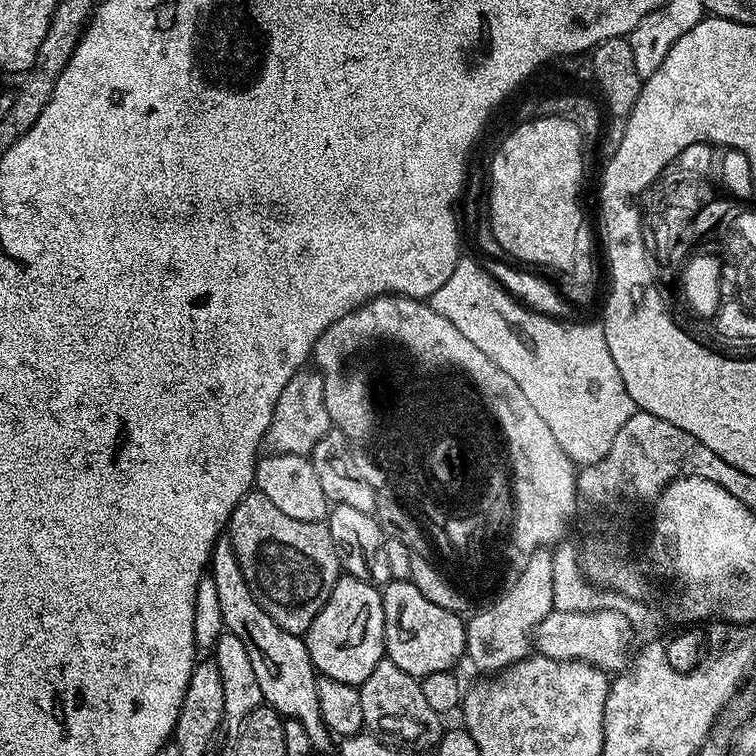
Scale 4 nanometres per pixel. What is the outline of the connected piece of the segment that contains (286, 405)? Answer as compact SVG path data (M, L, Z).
M301 370L294 378L290 378L290 382L286 382L286 390L282 390L278 406L274 406L274 418L270 418L263 442L263 447L269 453L308 456L316 443L334 427L326 408L324 377L319 371L308 371Z

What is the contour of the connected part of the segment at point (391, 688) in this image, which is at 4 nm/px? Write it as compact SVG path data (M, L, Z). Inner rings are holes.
M385 658L378 662L378 666L374 666L370 678L366 678L366 682L359 685L359 690L364 727L369 733L379 736L381 740L393 746L403 746L408 750L411 748L432 750L440 743L441 713L426 706L426 698L422 695L422 686L417 677L406 674L406 670L398 670L394 662Z

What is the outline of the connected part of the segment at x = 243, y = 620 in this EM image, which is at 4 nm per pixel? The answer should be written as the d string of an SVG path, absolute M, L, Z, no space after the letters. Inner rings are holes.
M227 539L216 541L210 575L218 593L225 629L238 633L242 642L246 642L246 654L250 654L250 666L254 666L254 678L258 678L264 704L287 719L302 722L306 734L310 734L313 749L317 753L326 751L334 740L322 722L322 710L318 710L318 673L312 666L307 643L301 637L282 630L282 626L278 626L278 622L274 622L274 618L258 606L254 594L250 594L250 586L246 586L242 566L238 566L238 558Z

